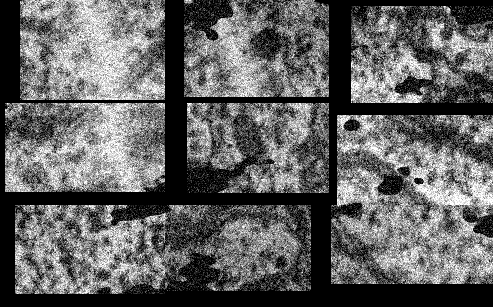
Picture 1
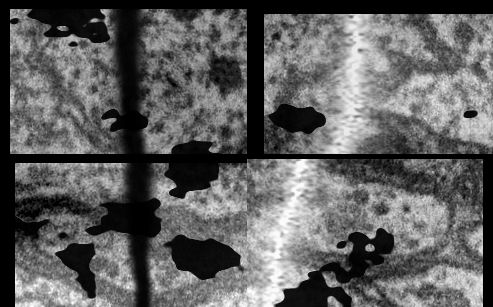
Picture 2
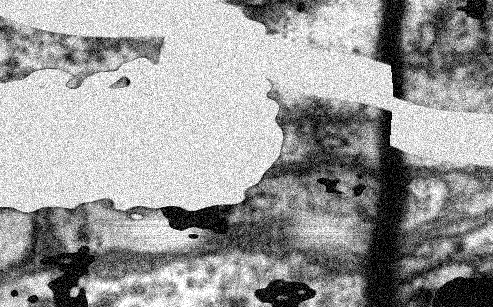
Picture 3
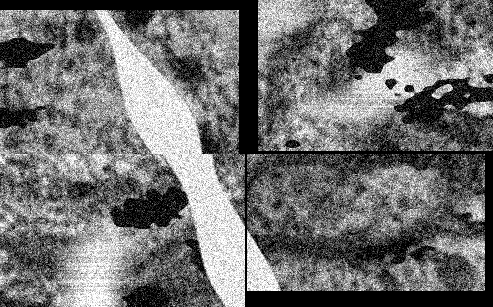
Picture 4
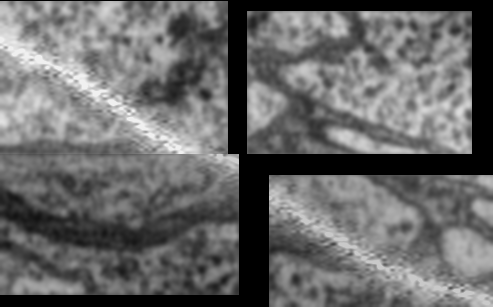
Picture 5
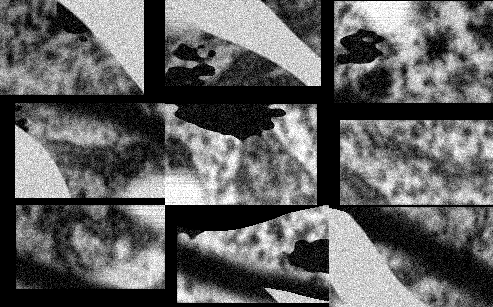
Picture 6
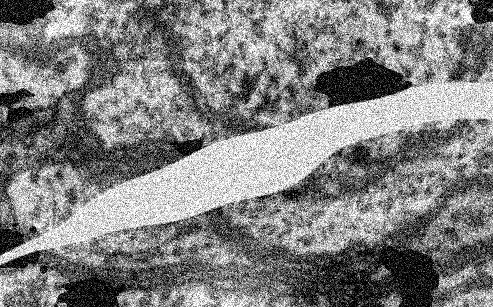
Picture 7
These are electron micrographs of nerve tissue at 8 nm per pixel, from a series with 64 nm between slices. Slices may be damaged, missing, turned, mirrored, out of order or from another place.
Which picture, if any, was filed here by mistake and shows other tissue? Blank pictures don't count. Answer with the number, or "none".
none

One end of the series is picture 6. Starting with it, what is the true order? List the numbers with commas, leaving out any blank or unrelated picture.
6, 1, 7, 4, 2, 3, 5

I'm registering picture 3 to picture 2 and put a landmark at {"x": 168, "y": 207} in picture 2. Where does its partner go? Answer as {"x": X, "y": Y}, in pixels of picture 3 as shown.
{"x": 336, "y": 162}

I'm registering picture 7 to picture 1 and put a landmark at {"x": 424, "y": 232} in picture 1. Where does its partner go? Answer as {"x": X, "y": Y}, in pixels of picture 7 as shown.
{"x": 397, "y": 61}

